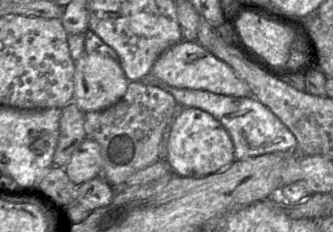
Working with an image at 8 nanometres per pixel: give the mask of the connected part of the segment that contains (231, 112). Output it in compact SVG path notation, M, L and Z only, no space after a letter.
M151 75L140 81L145 81L170 93L177 104L183 107L199 108L216 118L227 130L233 141L235 160L243 160L274 152L297 150L295 136L270 109L253 96L234 97L205 90L176 88Z

